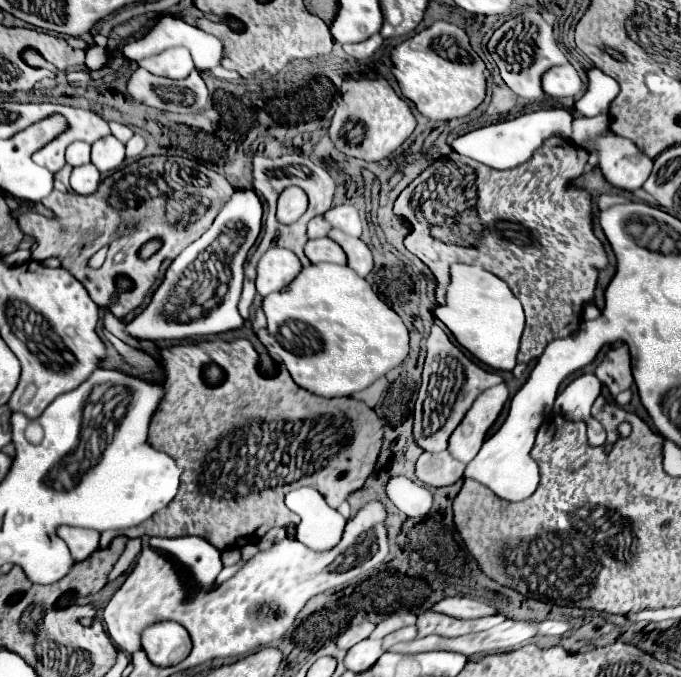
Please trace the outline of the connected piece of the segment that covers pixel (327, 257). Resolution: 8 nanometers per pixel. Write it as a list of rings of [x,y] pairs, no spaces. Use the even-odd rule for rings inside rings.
[[[328,237],[322,239],[312,239],[306,243],[304,253],[308,255],[308,259],[312,263],[322,263],[322,261],[330,261],[330,263],[338,263],[338,265],[346,265],[346,253],[342,251],[342,247],[338,243],[334,243]]]

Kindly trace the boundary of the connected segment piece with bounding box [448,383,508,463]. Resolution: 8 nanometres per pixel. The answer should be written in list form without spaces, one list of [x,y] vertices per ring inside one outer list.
[[[504,383],[490,387],[488,391],[478,395],[468,415],[464,417],[464,423],[460,423],[460,427],[456,427],[456,431],[452,433],[448,451],[462,463],[470,463],[480,451],[488,429],[498,419],[506,401],[508,401],[508,389]]]

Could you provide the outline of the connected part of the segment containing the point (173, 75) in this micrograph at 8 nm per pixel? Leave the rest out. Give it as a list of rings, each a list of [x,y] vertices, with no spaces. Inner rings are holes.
[[[184,47],[166,49],[160,55],[154,55],[154,57],[148,57],[144,61],[138,61],[138,65],[148,69],[154,75],[170,77],[170,79],[186,79],[194,69],[192,57],[188,55],[188,51]]]

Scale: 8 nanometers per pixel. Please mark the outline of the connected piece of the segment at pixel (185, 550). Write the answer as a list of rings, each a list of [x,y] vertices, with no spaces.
[[[152,537],[150,547],[162,553],[170,553],[182,565],[186,565],[200,589],[210,589],[218,573],[222,571],[220,551],[202,537],[178,537],[178,539]]]

